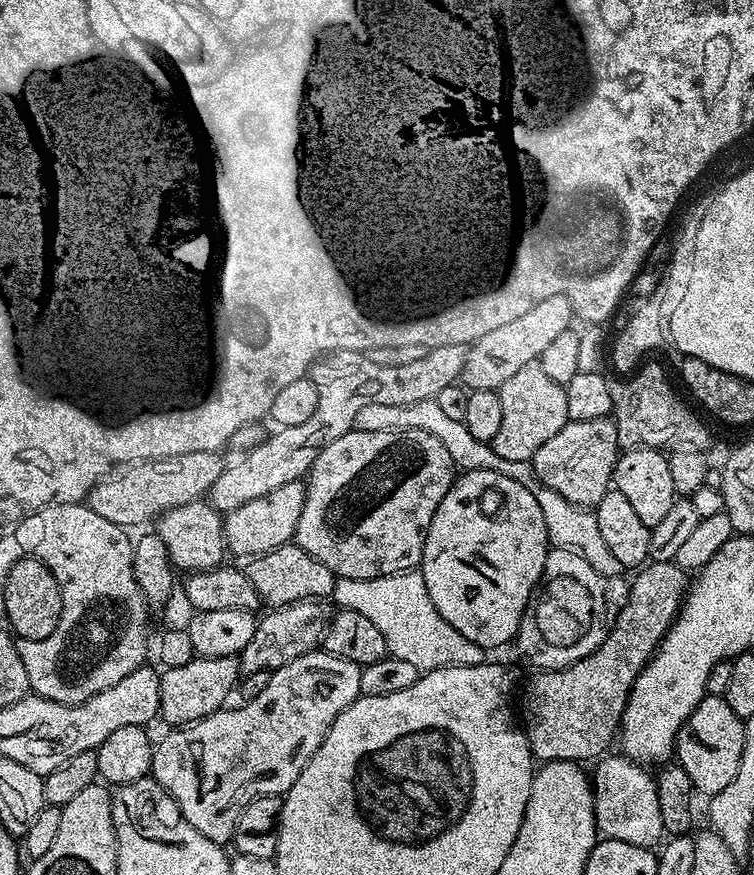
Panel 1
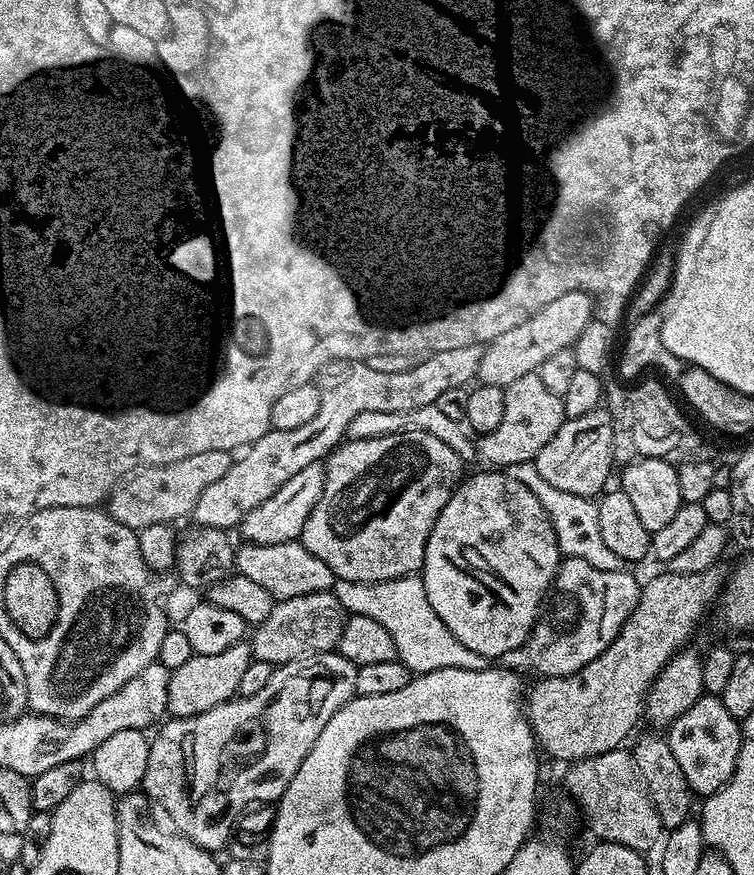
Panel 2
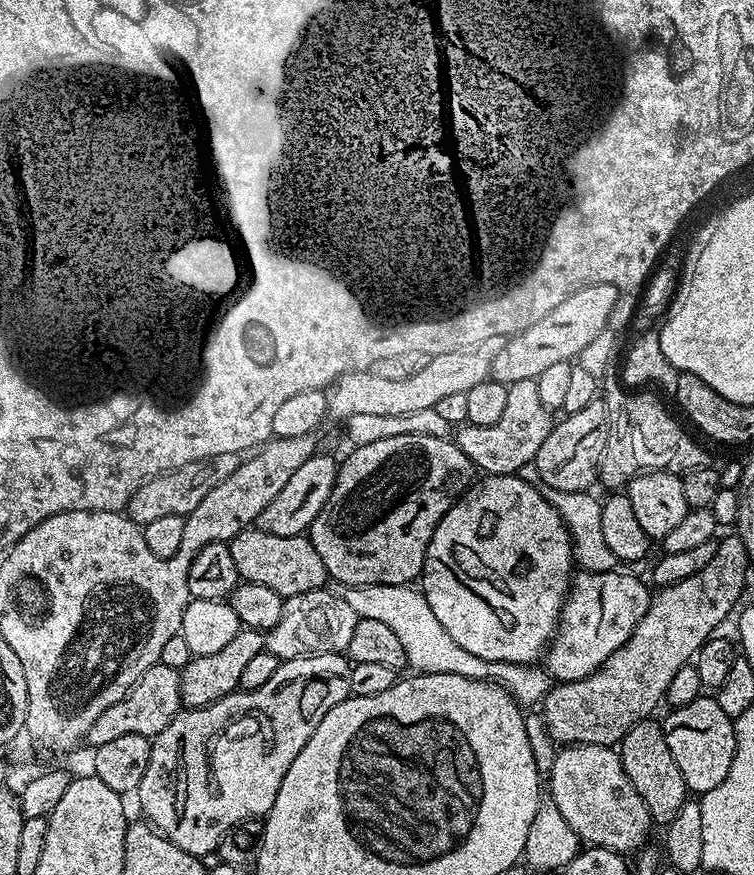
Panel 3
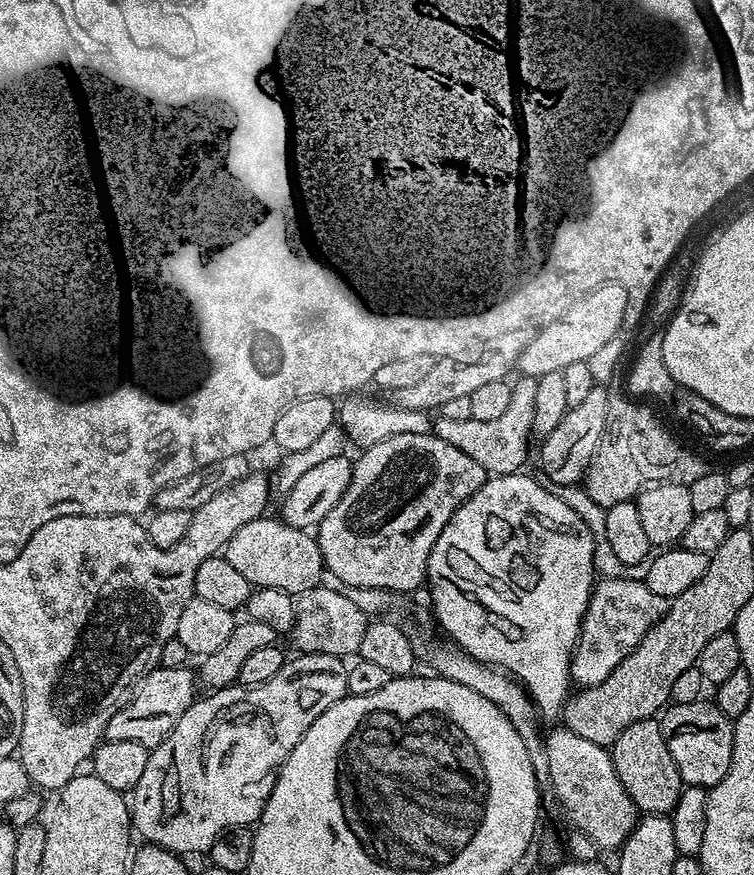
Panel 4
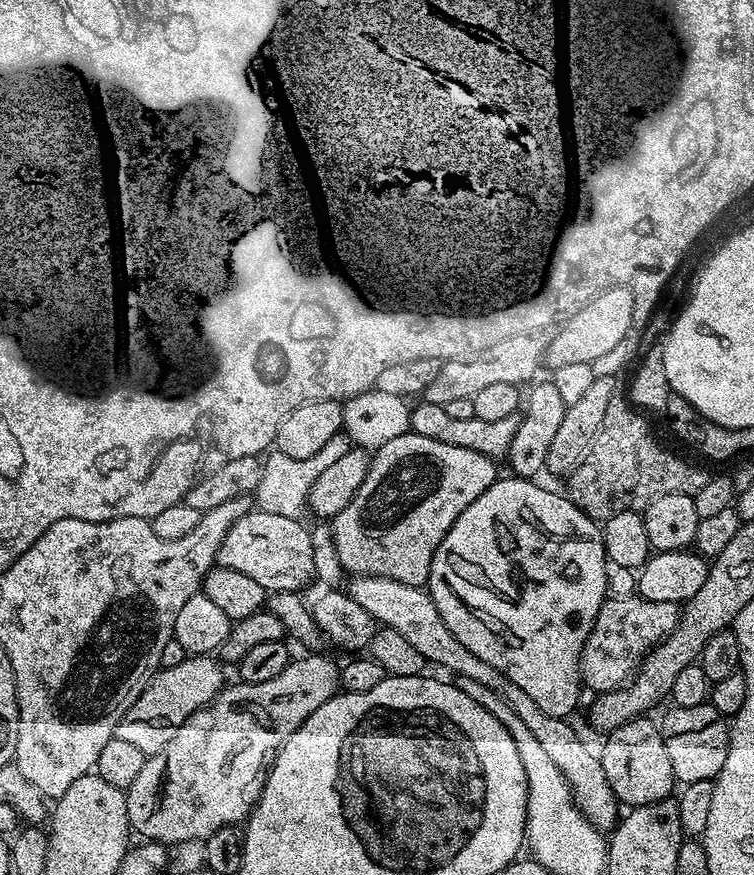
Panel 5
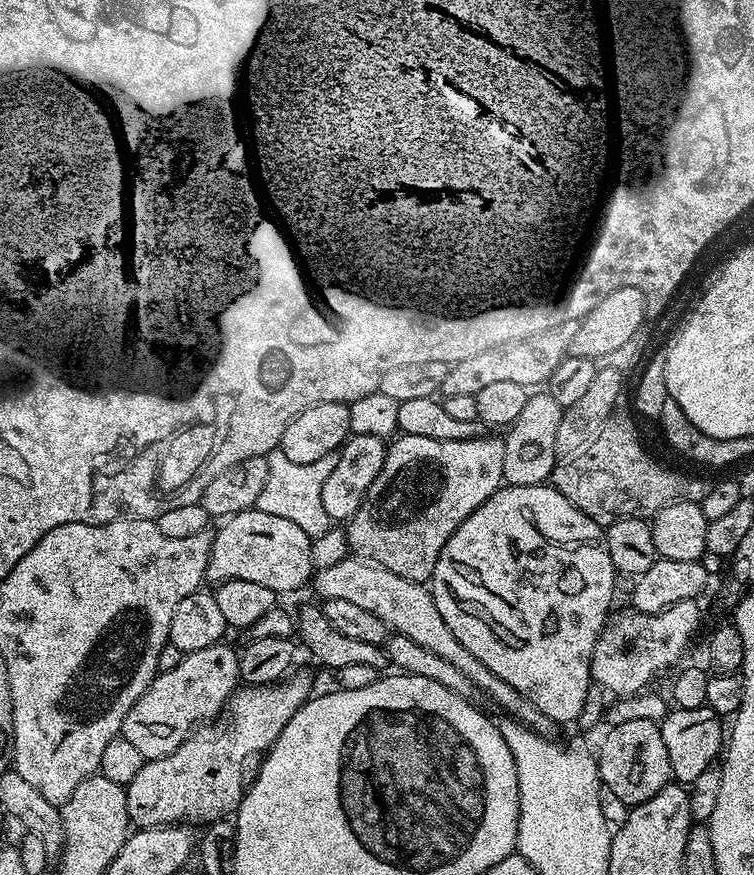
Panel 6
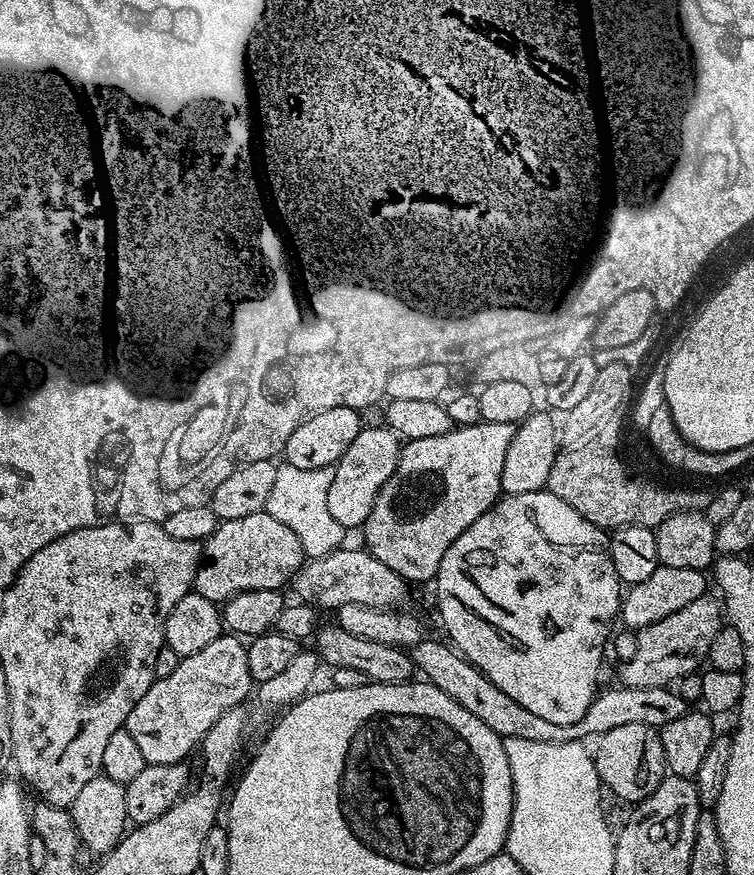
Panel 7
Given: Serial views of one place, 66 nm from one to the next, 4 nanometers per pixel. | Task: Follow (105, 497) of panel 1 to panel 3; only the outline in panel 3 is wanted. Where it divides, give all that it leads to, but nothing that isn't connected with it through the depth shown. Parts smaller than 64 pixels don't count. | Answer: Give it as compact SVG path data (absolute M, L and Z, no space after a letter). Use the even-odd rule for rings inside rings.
M239 452L214 454L212 458L190 462L181 468L175 468L173 472L163 472L161 476L143 481L128 500L126 509L128 519L143 526L169 514L188 516L194 510L194 506L198 506L198 502L202 502L202 498L206 498L206 494L214 490L214 486L220 485L223 480L230 478L230 474L234 474L234 470L238 470L241 459Z

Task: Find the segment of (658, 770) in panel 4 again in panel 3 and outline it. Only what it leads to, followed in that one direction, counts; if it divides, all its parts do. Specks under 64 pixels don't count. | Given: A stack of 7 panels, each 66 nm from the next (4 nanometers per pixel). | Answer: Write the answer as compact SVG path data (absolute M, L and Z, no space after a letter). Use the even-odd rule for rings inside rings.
M654 718L636 723L625 734L618 745L622 770L626 770L626 778L634 782L634 790L646 802L646 810L650 810L653 825L667 826L674 822L678 810L690 798L686 782L682 778L682 770L678 770L678 762L670 755L670 746L666 746L663 725Z

